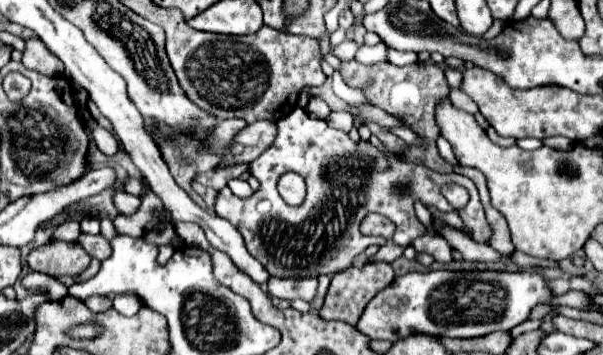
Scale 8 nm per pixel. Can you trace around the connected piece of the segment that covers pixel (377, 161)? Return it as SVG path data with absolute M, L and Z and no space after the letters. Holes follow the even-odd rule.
M295 107L289 115L285 115L283 119L277 121L277 139L271 143L269 149L265 149L253 163L249 165L251 174L259 179L261 187L259 191L255 191L251 197L247 199L239 199L231 193L229 187L223 187L217 195L217 203L215 203L215 211L217 215L221 215L223 219L227 219L229 223L233 223L237 227L237 231L243 235L245 239L245 247L247 251L269 271L269 275L273 277L319 277L319 275L333 275L339 273L347 267L353 265L355 255L363 253L369 245L385 245L383 237L365 237L359 231L359 223L361 219L375 211L381 213L385 217L389 217L395 225L397 231L393 235L393 241L399 247L409 247L413 245L413 241L421 235L427 233L427 227L417 219L413 205L415 201L421 201L425 207L435 207L443 213L451 211L451 203L445 201L443 193L441 193L441 185L449 185L449 183L457 183L461 187L465 187L469 191L469 203L465 209L459 211L461 219L463 219L463 233L477 241L477 243L489 243L489 235L493 235L493 229L489 227L489 221L485 219L483 213L483 205L479 201L479 193L475 183L465 177L465 175L457 175L457 173L437 173L437 171L429 171L429 167L421 167L421 163L405 163L405 159L401 159L395 151L379 151L377 147L373 147L371 143L359 141L355 143L349 133L341 131L341 129L333 129L331 125L327 125L325 119L311 119L305 115L305 111L301 107ZM343 167L351 167L355 169L355 183L347 187L347 183L343 181L343 203L341 197L335 197L335 185L333 185L333 169L341 169ZM285 171L295 171L301 175L306 184L305 203L301 203L301 207L289 207L281 195L277 193L277 179L281 173Z

